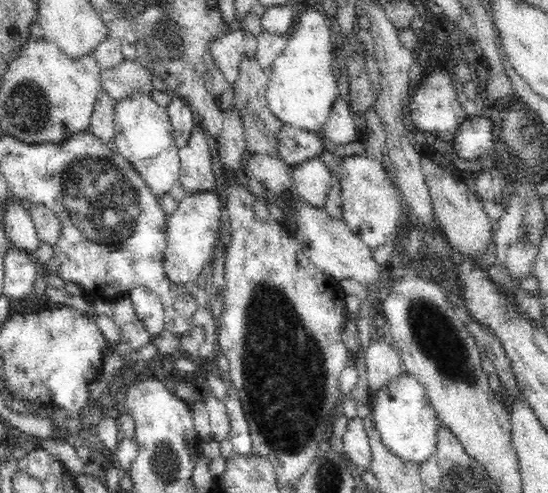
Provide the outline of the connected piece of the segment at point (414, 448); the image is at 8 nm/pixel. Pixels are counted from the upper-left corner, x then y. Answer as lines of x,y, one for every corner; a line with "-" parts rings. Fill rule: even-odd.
403,373
376,398
371,397
370,401
374,423
390,453
418,467
425,465
437,451
441,423
421,382

